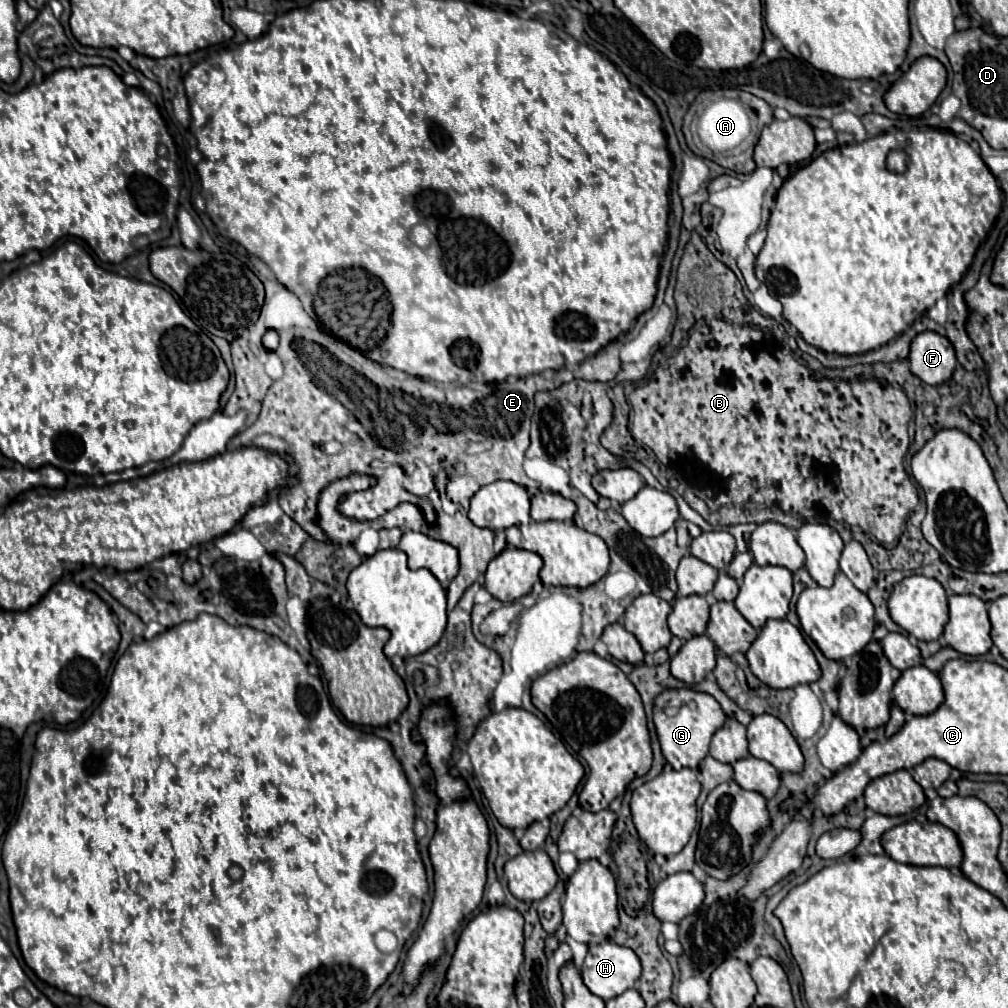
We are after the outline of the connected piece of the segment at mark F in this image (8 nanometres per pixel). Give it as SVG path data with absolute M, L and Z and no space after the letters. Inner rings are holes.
M921 332L911 342L909 368L925 384L939 386L951 378L951 370L959 364L955 358L955 348L951 342L937 332Z

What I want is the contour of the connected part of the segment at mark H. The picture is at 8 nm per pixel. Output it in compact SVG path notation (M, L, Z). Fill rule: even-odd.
M605 942L589 946L579 970L589 992L607 1002L633 988L633 982L641 976L641 962L633 950Z

